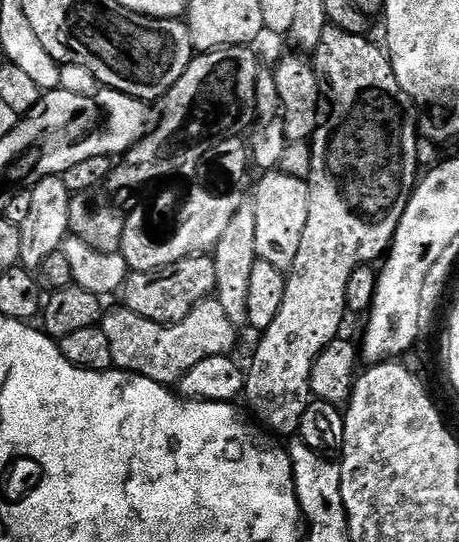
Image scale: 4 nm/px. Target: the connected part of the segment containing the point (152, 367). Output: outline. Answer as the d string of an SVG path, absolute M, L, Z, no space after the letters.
M214 296L201 298L196 308L192 308L192 312L188 312L188 316L184 316L184 320L179 322L153 322L136 316L136 312L131 310L117 309L107 309L103 313L100 325L104 336L108 336L108 348L112 348L114 366L128 374L139 374L148 380L156 380L163 384L178 384L185 374L196 368L196 364L200 364L200 360L208 360L208 356L229 355L230 349L234 346L236 328L232 320L228 320L228 315L224 312L224 304L220 304Z

